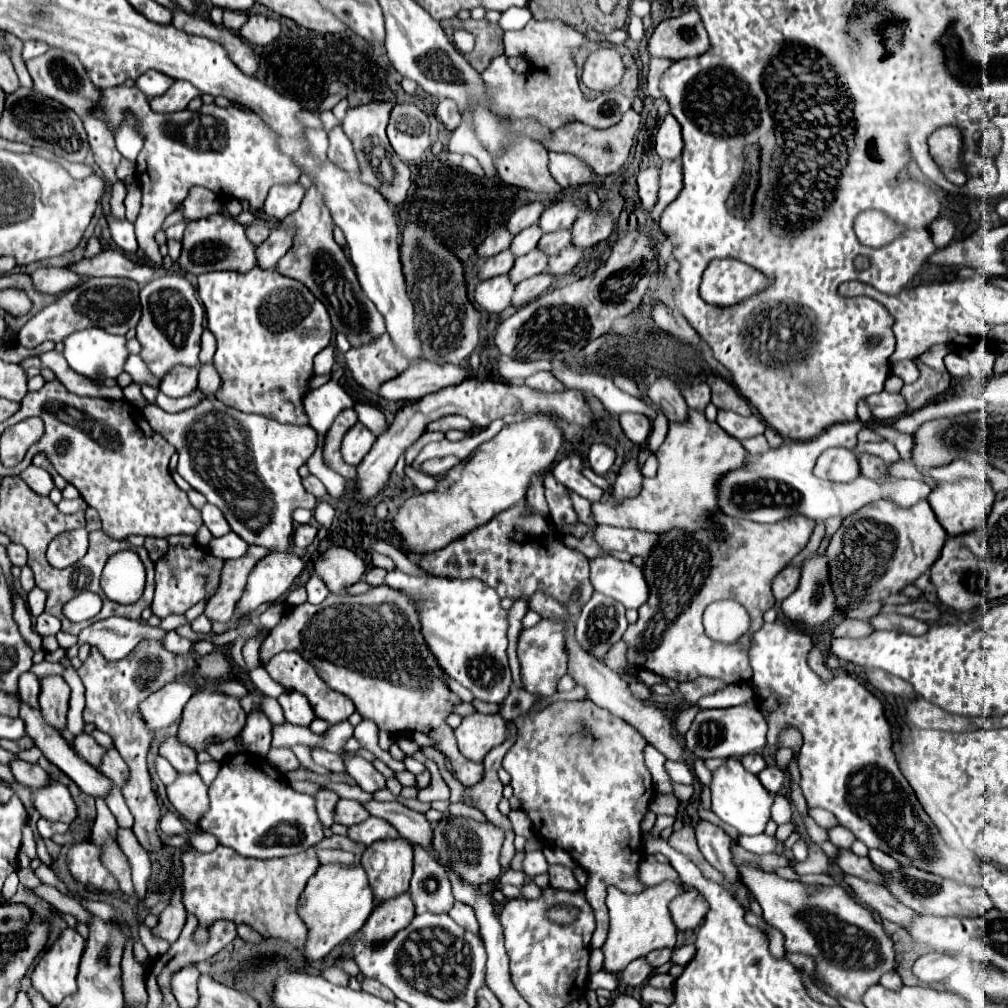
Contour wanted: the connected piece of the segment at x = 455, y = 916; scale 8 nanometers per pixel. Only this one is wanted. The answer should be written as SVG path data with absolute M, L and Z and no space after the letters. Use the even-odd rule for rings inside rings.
M454 902L452 910L450 910L448 914L450 914L452 920L458 922L462 928L478 934L478 920L476 920L476 914L474 914L474 910L472 910L470 906L466 906L466 904L462 904L462 902Z

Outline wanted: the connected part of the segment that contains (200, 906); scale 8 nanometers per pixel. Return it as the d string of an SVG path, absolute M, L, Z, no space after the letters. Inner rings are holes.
M330 836L300 854L288 858L242 858L226 846L218 846L214 852L202 854L188 850L182 854L180 862L184 868L184 896L182 902L190 914L198 918L198 928L194 932L194 944L202 946L208 942L208 928L216 920L232 920L236 924L244 922L258 930L264 938L280 938L294 948L302 948L306 942L308 928L296 914L298 896L302 894L306 882L318 870L318 850L320 848L340 848L348 852L362 852L362 844L354 844L348 836Z

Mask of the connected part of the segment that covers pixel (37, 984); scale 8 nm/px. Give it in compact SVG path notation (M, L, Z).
M66 928L34 966L30 974L32 986L52 1006L58 1006L68 994L76 992L76 974L82 952L84 938L76 930Z

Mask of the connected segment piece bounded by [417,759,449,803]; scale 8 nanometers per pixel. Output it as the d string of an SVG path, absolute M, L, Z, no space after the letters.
M430 759L426 760L425 766L431 776L433 776L433 779L426 788L418 791L417 799L425 803L449 800L449 788L444 782L440 771L438 770L438 766Z

